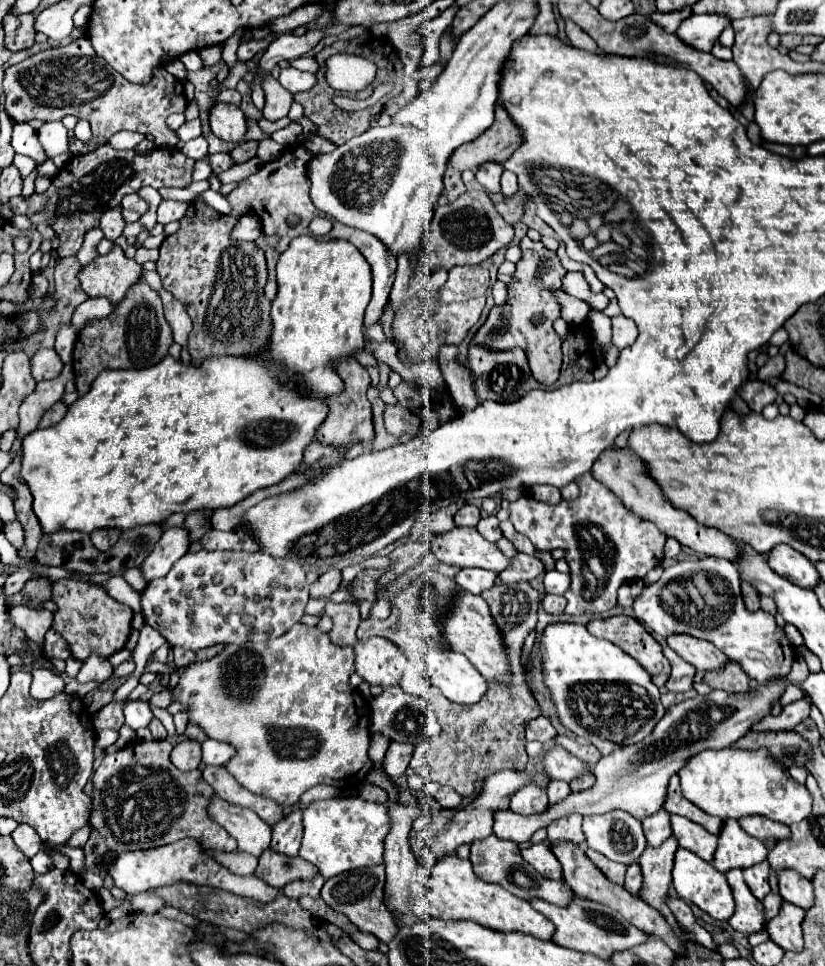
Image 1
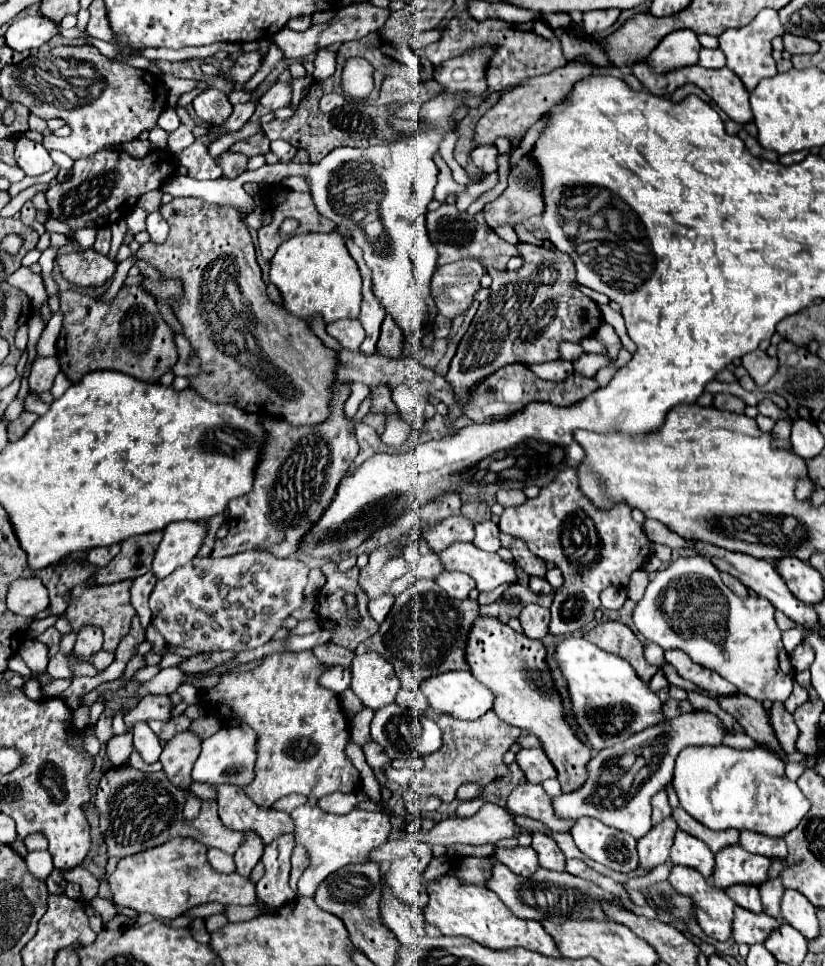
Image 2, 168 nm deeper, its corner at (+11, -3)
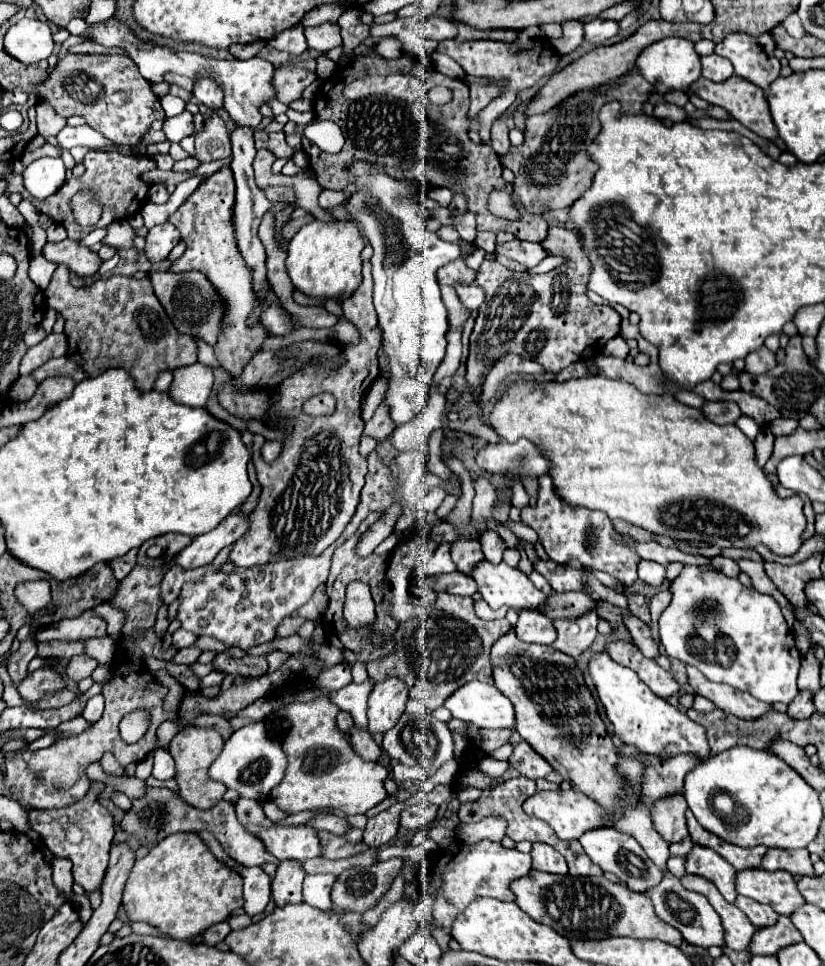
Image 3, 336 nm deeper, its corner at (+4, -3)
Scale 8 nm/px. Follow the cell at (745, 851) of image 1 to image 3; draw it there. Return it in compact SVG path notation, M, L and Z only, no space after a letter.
M762 868L742 870L736 878L736 890L742 896L772 906L782 916L792 916L800 906L806 904L796 888L794 876L784 874L782 870L778 870L776 874L768 874Z

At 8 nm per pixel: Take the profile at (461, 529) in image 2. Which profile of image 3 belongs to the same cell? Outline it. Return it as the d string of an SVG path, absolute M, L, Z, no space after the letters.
M460 538L460 540L452 542L452 560L454 560L458 572L470 574L474 570L474 566L480 560L484 560L484 554L480 550L480 542L468 540L468 538Z

